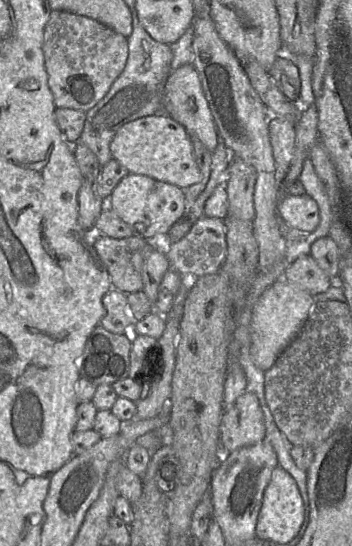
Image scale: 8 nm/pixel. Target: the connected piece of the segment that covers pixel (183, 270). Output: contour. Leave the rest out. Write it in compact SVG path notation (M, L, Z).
M203 215L190 228L189 232L179 241L165 244L164 239L155 240L158 248L163 248L170 269L175 270L183 278L197 278L219 271L226 259L227 241L225 221Z

